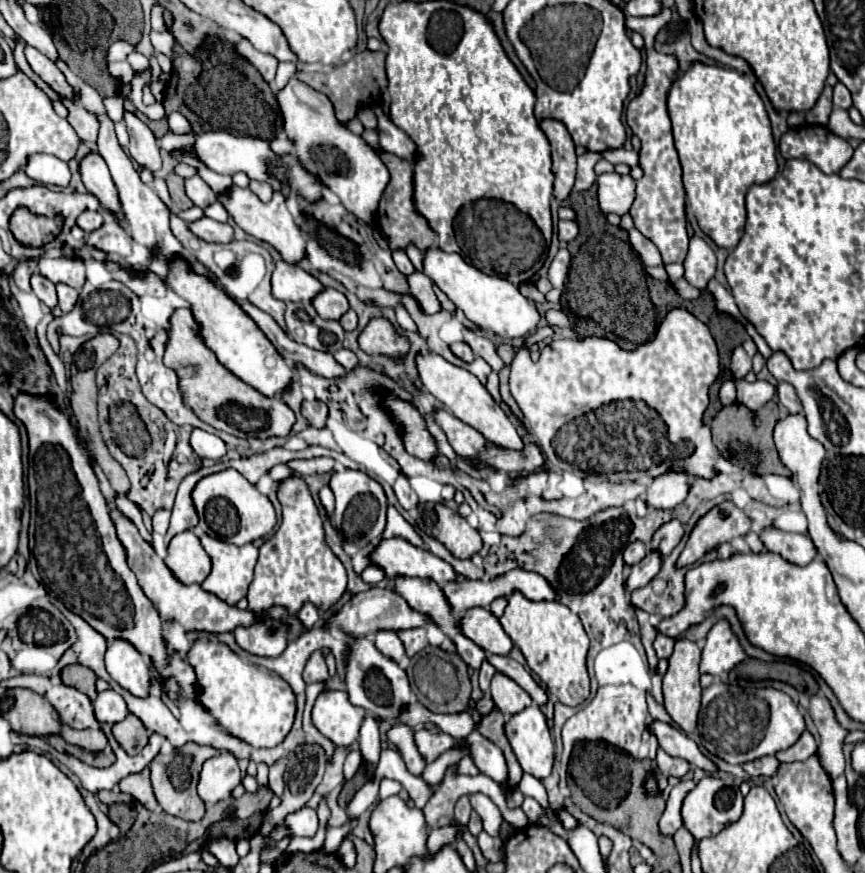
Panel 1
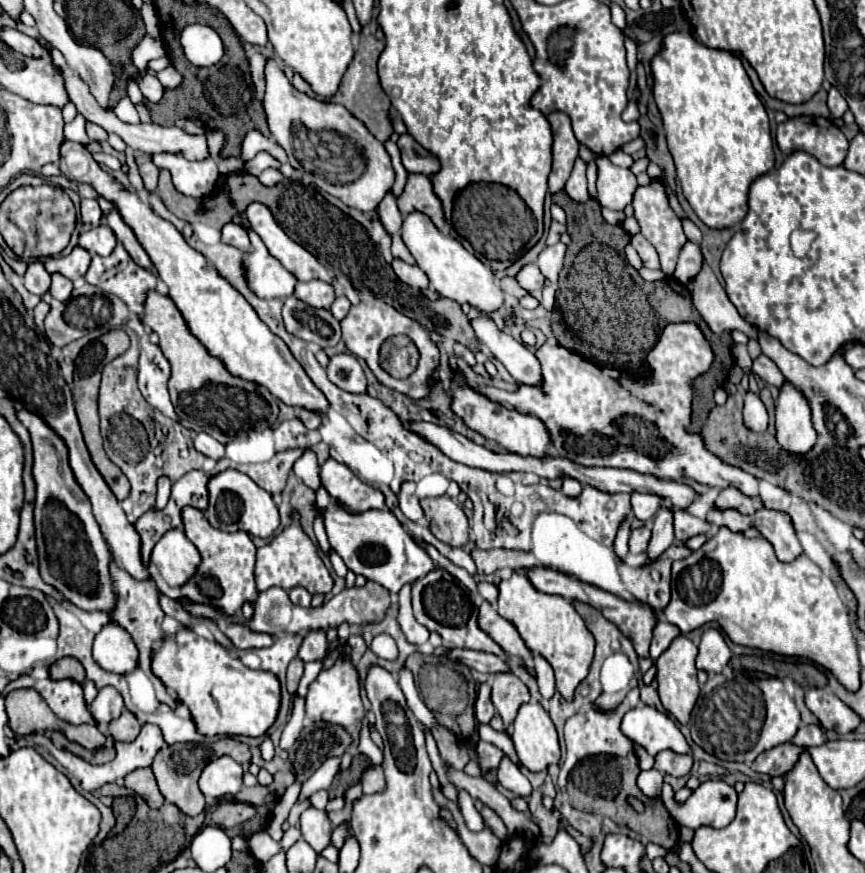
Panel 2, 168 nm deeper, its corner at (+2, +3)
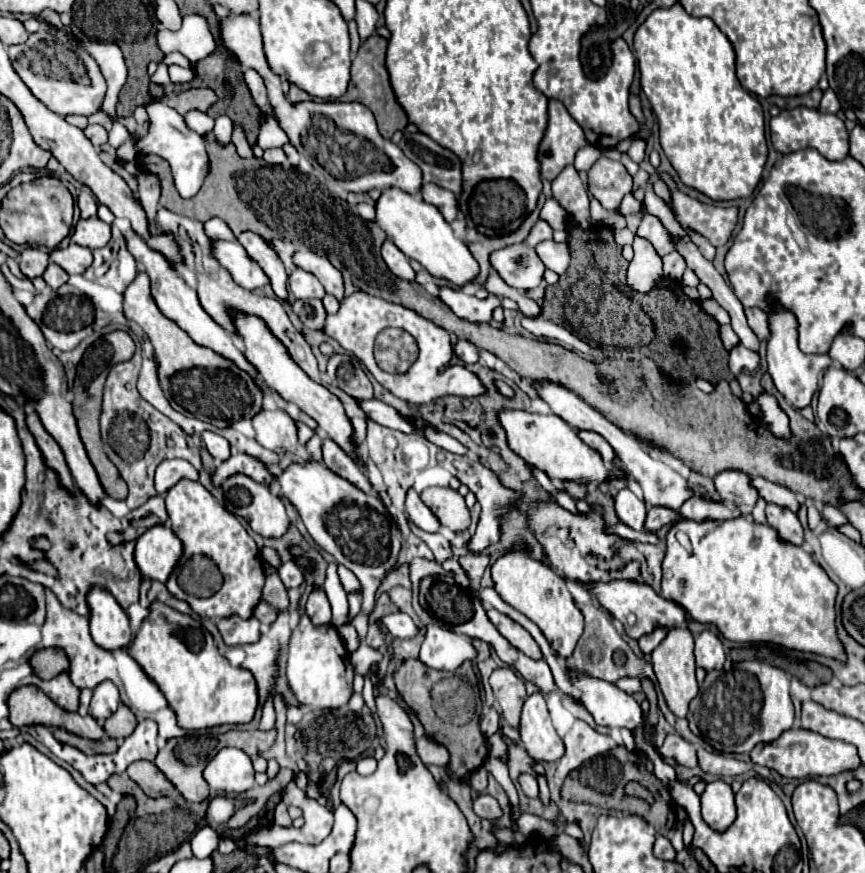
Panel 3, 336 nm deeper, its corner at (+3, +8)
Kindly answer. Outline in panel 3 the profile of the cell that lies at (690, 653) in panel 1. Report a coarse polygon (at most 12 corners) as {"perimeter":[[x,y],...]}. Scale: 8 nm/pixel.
{"perimeter":[[669,629],[651,653],[669,709],[697,695],[693,635]]}

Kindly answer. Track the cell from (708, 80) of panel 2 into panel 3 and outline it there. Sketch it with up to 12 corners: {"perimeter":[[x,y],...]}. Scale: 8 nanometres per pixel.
{"perimeter":[[677,3],[635,33],[641,89],[687,187],[751,197],[763,109],[735,49]]}

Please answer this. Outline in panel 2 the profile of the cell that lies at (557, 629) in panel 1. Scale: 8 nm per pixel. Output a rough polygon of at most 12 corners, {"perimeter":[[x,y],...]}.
{"perimeter":[[524,570],[498,584],[500,616],[552,664],[572,700],[594,638],[572,602]]}

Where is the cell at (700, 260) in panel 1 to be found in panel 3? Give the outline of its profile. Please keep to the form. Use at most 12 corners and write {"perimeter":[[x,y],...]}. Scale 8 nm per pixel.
{"perimeter":[[679,251],[663,257],[663,271],[679,281],[685,267],[685,257]]}

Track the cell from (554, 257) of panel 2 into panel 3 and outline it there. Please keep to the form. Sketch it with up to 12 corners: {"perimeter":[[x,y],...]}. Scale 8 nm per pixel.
{"perimeter":[[541,241],[537,255],[547,269],[565,273],[569,265],[567,243]]}

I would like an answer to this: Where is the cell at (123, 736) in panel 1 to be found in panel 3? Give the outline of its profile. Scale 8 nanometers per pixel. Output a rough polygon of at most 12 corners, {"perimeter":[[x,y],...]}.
{"perimeter":[[127,705],[105,721],[105,733],[125,739],[135,731],[137,719]]}

